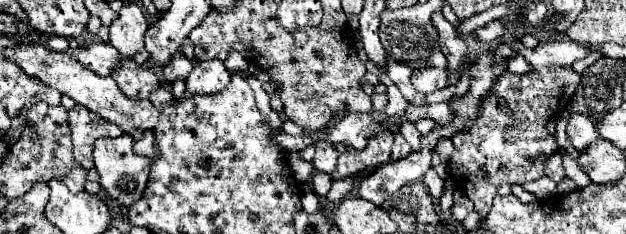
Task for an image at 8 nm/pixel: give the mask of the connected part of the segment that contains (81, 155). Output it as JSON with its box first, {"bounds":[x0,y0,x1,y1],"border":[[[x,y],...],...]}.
{"bounds":[68,104,123,168],"border":[[[78,104],[72,110],[68,110],[68,120],[72,130],[72,142],[74,142],[74,158],[84,168],[94,168],[92,148],[98,138],[102,136],[115,138],[123,134],[118,126],[102,118],[96,118],[96,114],[92,114],[88,108]]]}

